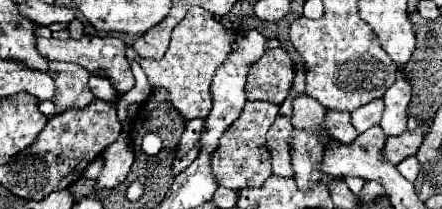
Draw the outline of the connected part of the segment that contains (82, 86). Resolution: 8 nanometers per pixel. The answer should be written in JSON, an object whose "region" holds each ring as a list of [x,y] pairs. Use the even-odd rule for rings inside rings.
{"region":[[[58,63],[50,65],[52,79],[56,83],[56,113],[62,113],[70,107],[82,109],[94,101],[92,91],[88,89],[88,71],[74,63]]]}

